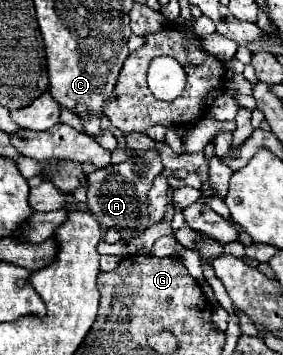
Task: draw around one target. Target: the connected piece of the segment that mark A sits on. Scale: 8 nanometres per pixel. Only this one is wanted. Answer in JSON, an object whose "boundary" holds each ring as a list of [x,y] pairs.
{"boundary":[[[150,158],[150,170],[136,170],[130,166],[130,160],[100,168],[98,172],[92,172],[90,178],[90,190],[88,190],[88,210],[94,214],[94,218],[104,224],[106,228],[116,228],[122,234],[124,242],[130,242],[134,236],[144,232],[148,226],[148,190],[152,186],[152,180],[164,170],[160,158]]]}

